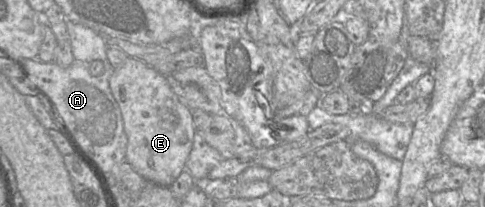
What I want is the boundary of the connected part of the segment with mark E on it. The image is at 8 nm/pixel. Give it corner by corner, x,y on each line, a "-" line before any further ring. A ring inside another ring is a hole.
132,57
113,68
108,79
127,136
127,161
145,179
169,187
186,170
196,129
192,110
176,95
166,76

